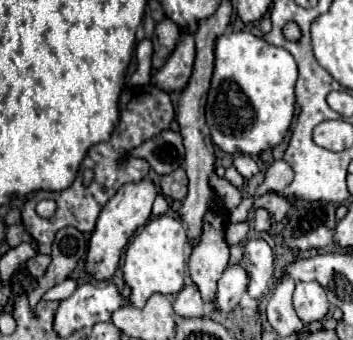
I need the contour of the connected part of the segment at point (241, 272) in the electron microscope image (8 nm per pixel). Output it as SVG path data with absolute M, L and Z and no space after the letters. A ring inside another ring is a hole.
M241 264L229 266L219 280L215 308L221 312L231 312L239 304L243 292L247 290L247 284L249 284L249 270Z

